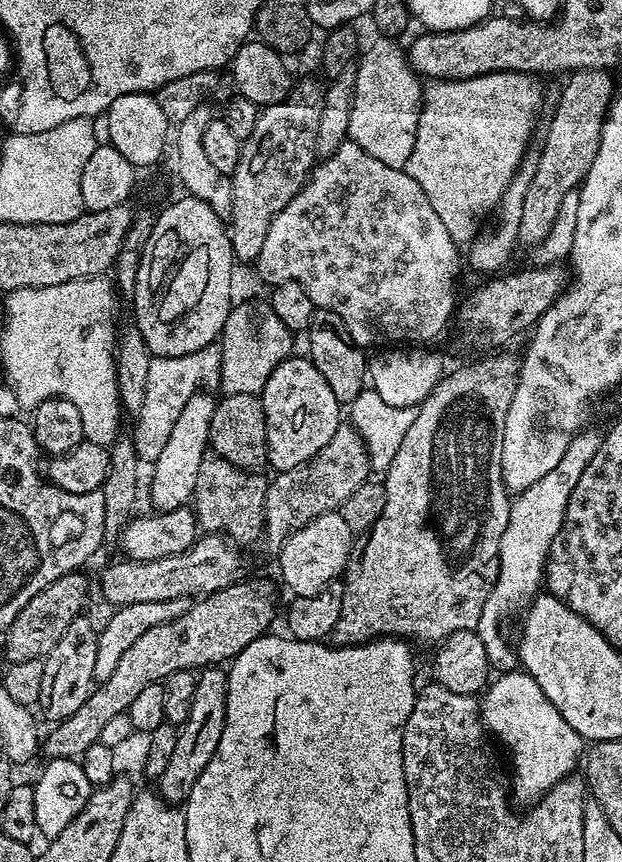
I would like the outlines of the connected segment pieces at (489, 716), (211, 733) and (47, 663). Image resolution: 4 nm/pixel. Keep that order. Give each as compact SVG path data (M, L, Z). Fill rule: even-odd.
M508 670L489 683L482 696L482 715L488 730L495 736L495 739L505 744L512 751L512 764L516 767L516 777L510 783L510 792L517 801L524 803L524 806L531 806L540 797L561 780L573 775L572 767L580 756L580 744L582 737L569 726L566 718L546 698L546 694L538 686L533 676L529 676L523 670Z
M209 666L197 675L196 694L188 719L179 729L178 746L174 746L174 754L170 754L170 762L166 770L158 778L163 795L172 802L187 801L194 790L194 782L202 778L202 770L210 766L210 758L218 750L224 733L224 723L228 713L228 674L223 667Z
M87 615L77 616L74 622L58 638L54 650L43 657L42 709L52 722L68 720L90 698L98 680L98 632ZM96 680L96 681L95 681Z

